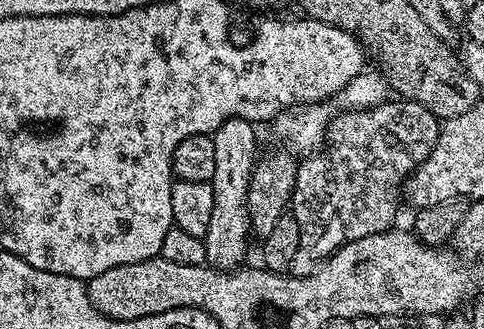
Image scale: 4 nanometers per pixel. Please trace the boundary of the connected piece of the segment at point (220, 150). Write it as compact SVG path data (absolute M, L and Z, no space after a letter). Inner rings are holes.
M238 117L227 119L211 134L215 143L215 175L212 179L215 207L211 207L211 224L204 237L207 247L207 262L212 268L232 271L242 264L249 249L251 230L248 213L248 187L253 166L259 158L257 133L254 122Z

